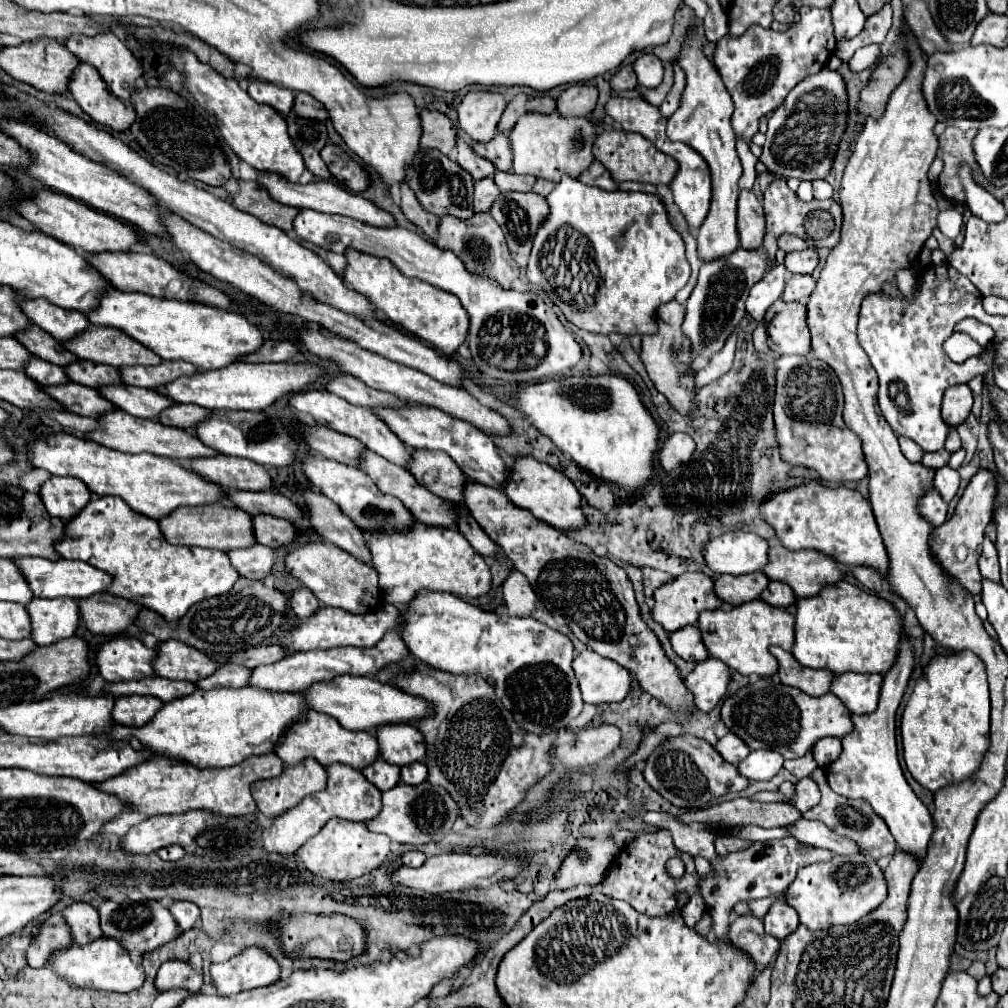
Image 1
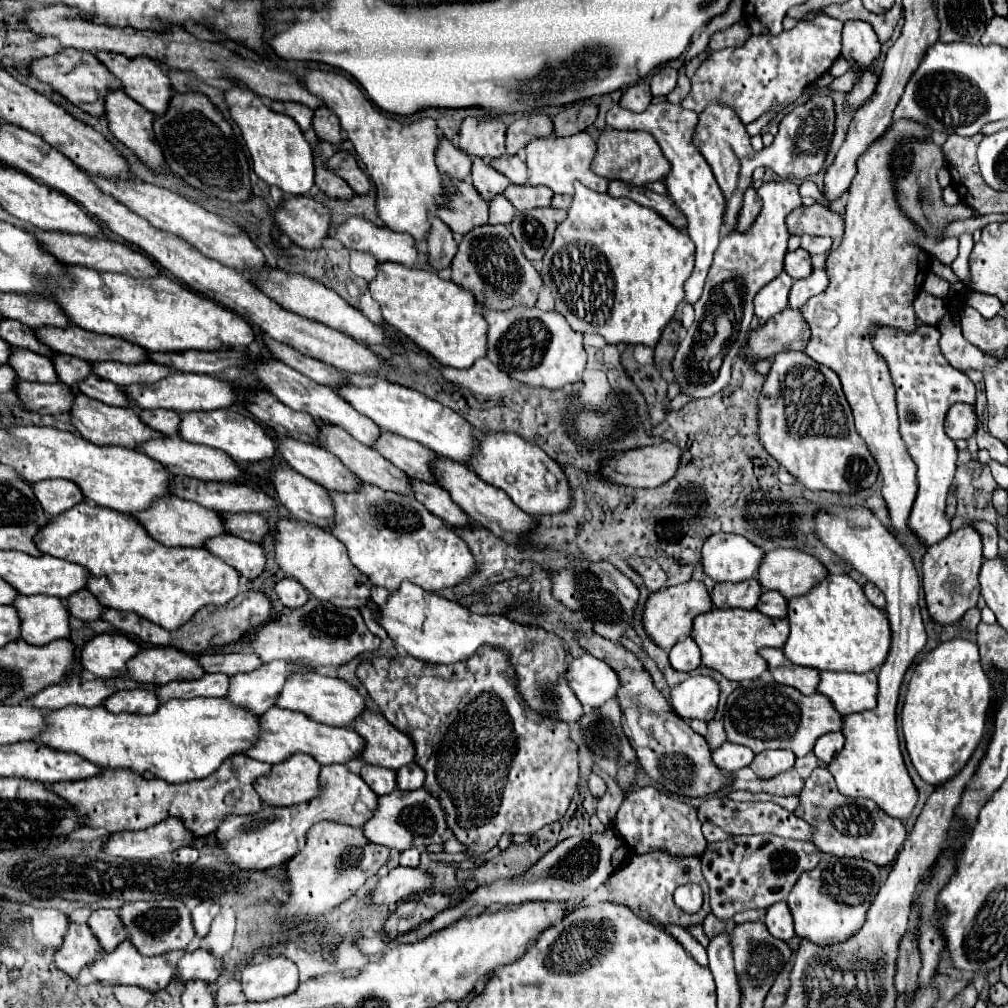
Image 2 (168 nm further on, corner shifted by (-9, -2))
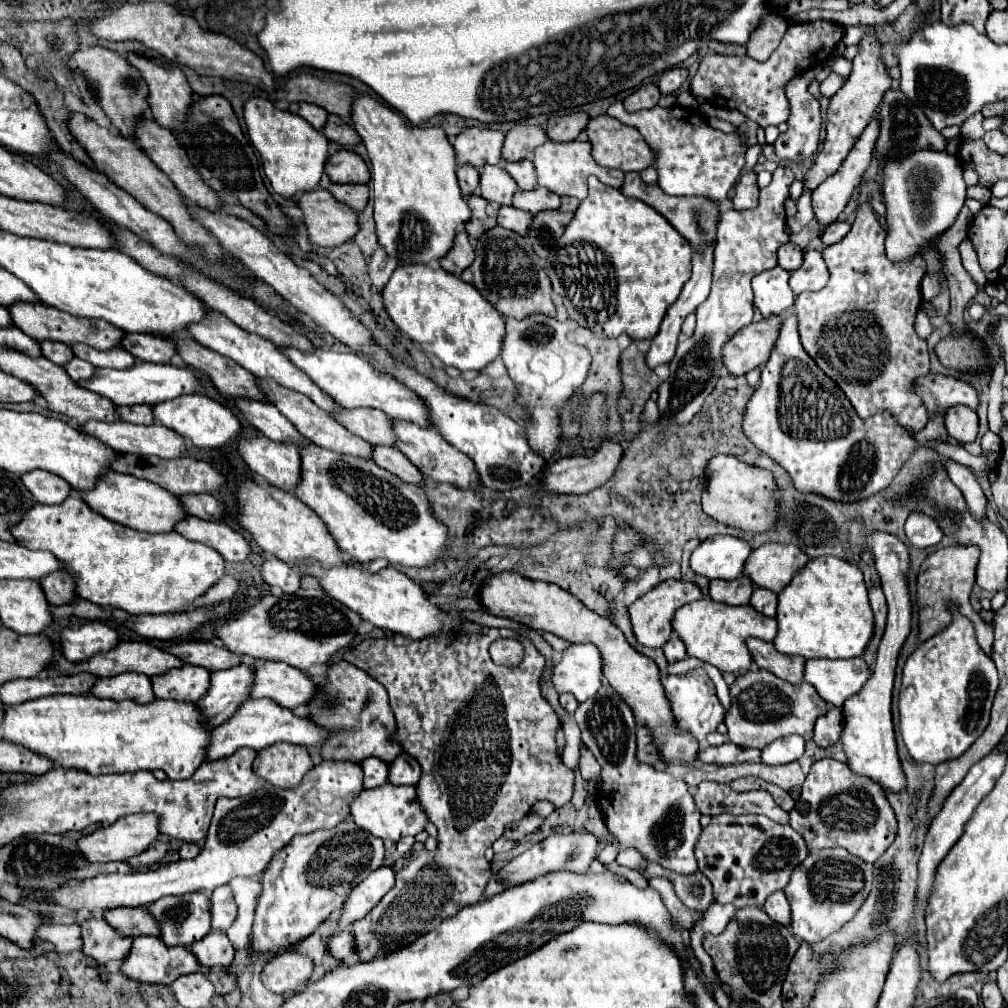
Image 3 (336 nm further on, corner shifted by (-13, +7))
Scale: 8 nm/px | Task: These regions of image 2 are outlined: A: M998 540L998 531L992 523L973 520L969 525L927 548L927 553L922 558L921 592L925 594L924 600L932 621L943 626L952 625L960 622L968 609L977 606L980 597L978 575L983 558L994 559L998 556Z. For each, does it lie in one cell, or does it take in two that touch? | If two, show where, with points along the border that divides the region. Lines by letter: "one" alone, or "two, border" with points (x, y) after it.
A: two, border (970, 523), (980, 536), (981, 552), (984, 557)

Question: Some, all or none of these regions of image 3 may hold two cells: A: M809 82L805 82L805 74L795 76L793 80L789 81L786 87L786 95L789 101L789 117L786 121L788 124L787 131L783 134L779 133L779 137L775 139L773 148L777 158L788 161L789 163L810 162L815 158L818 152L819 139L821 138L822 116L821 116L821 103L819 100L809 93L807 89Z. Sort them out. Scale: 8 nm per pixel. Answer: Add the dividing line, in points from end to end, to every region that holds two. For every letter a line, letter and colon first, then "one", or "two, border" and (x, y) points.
A: one

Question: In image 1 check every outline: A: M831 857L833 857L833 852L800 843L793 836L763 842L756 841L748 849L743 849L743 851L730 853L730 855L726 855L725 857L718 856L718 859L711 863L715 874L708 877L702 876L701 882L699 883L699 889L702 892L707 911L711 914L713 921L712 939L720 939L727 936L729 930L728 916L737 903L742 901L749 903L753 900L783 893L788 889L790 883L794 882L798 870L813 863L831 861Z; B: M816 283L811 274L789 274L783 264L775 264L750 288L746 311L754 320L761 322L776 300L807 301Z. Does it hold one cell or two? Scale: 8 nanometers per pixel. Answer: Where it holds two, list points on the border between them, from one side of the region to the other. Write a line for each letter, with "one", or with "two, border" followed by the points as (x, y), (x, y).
A: one
B: two, border (788, 273), (784, 281), (781, 299)

